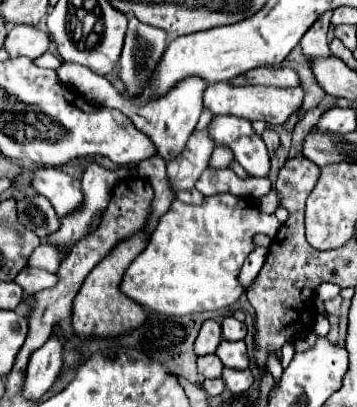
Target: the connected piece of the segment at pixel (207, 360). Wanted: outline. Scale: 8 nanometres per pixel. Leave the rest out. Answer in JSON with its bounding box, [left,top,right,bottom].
[197,355,223,379]

